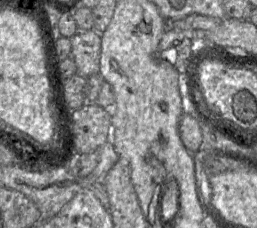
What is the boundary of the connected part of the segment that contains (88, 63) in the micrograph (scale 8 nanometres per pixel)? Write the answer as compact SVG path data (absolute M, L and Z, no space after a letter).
M94 29L78 31L71 38L71 56L77 67L77 74L89 77L99 73L101 34Z

